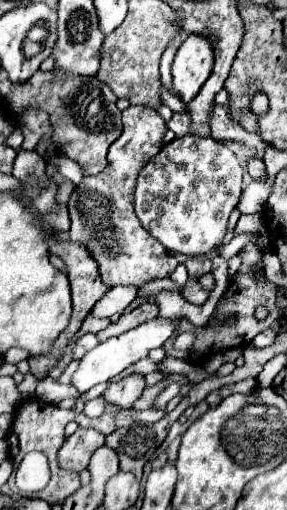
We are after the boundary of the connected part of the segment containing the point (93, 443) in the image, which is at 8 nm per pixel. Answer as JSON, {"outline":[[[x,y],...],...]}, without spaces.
{"outline":[[[79,427],[59,449],[59,463],[65,469],[83,471],[91,459],[91,455],[103,445],[105,435],[97,429]]]}

